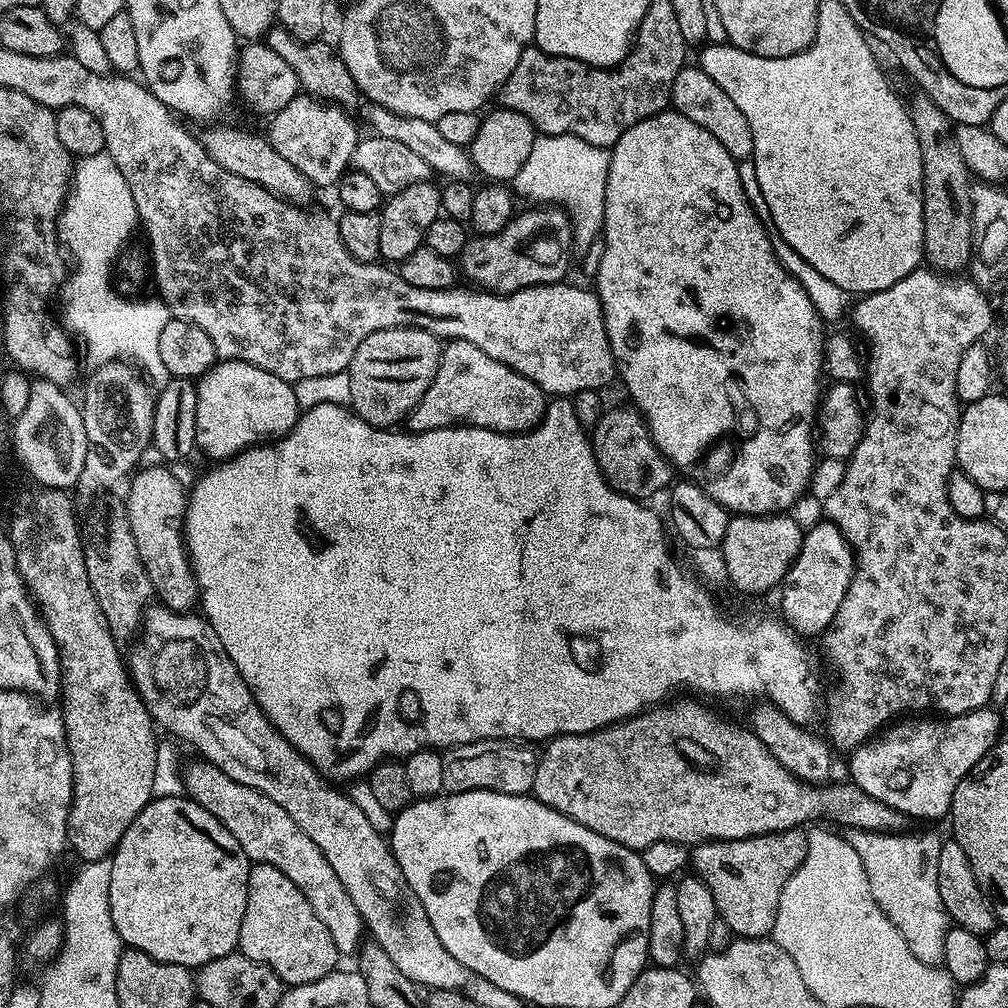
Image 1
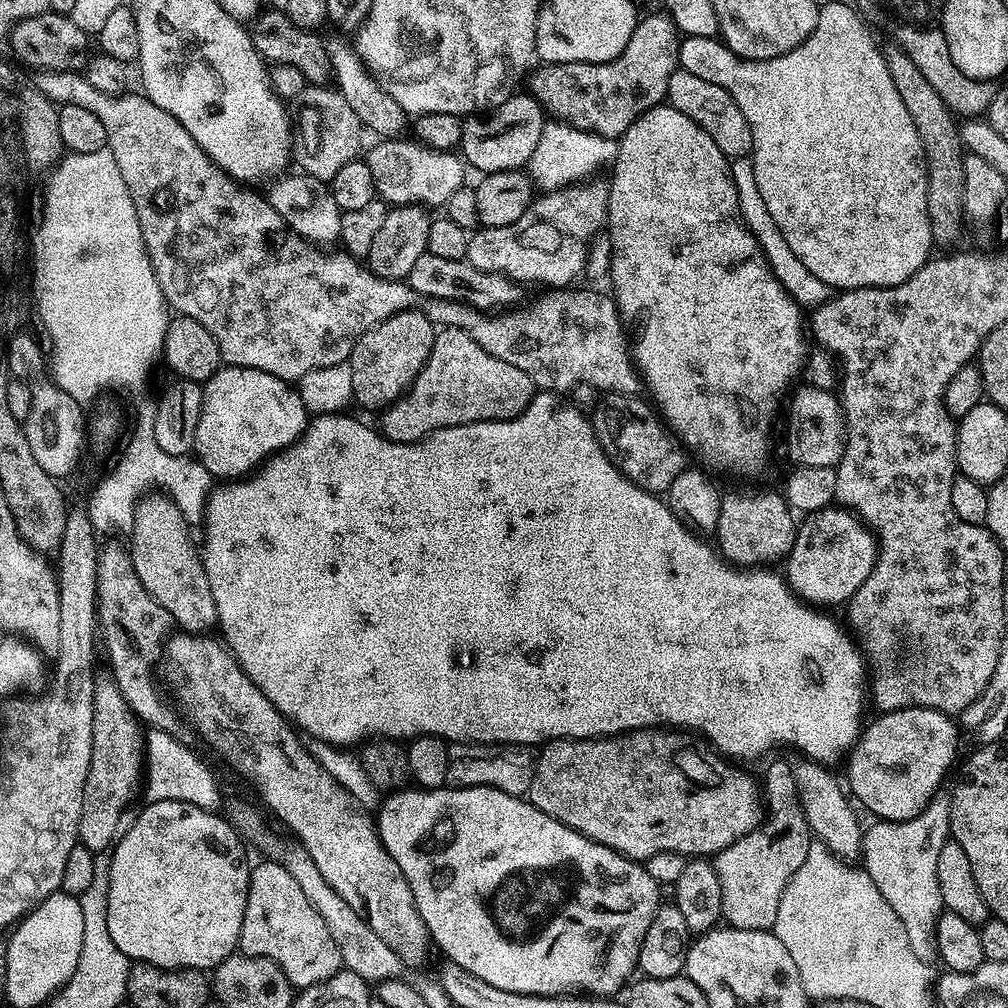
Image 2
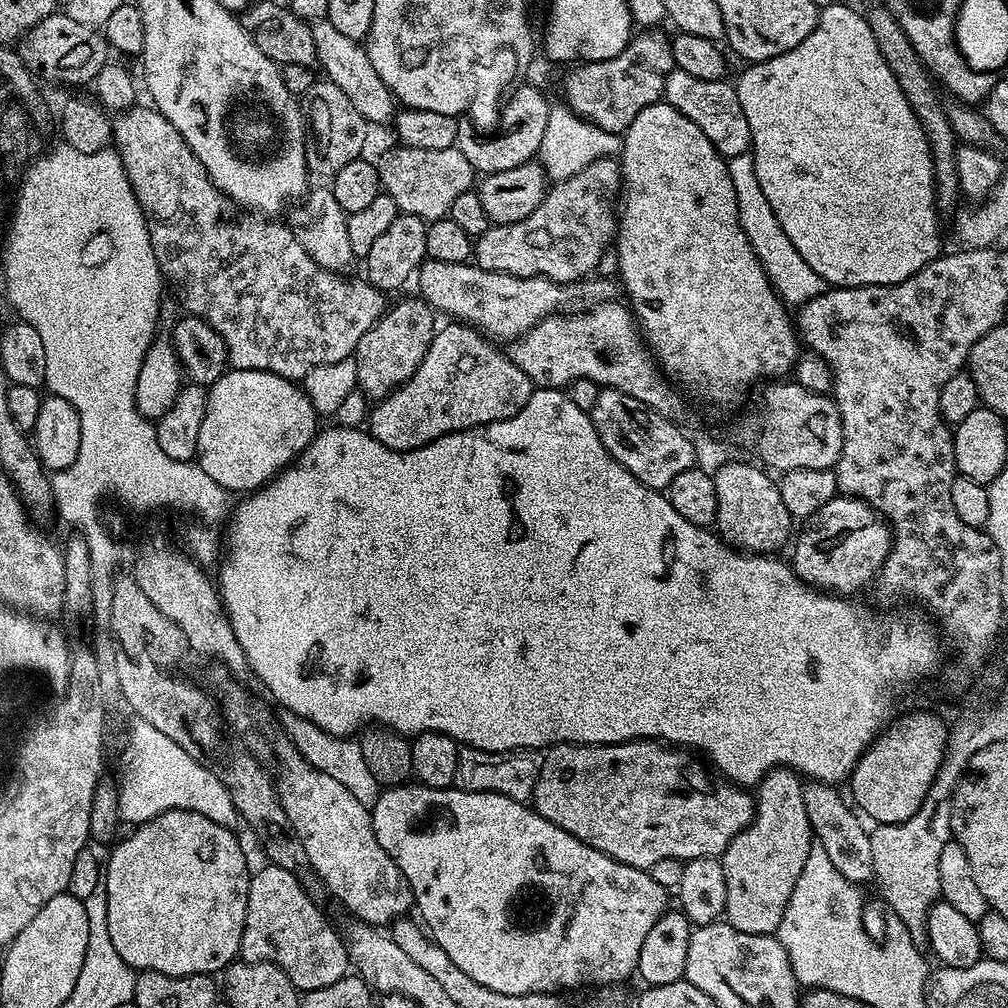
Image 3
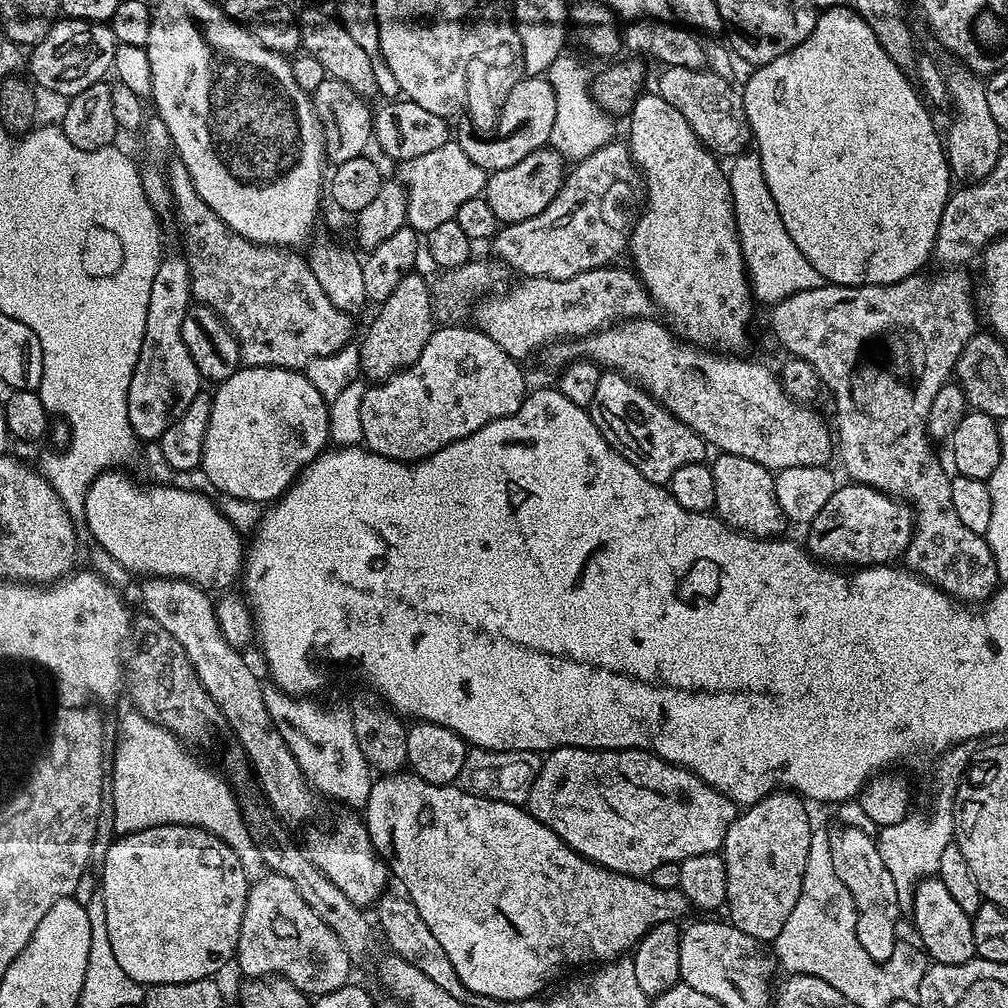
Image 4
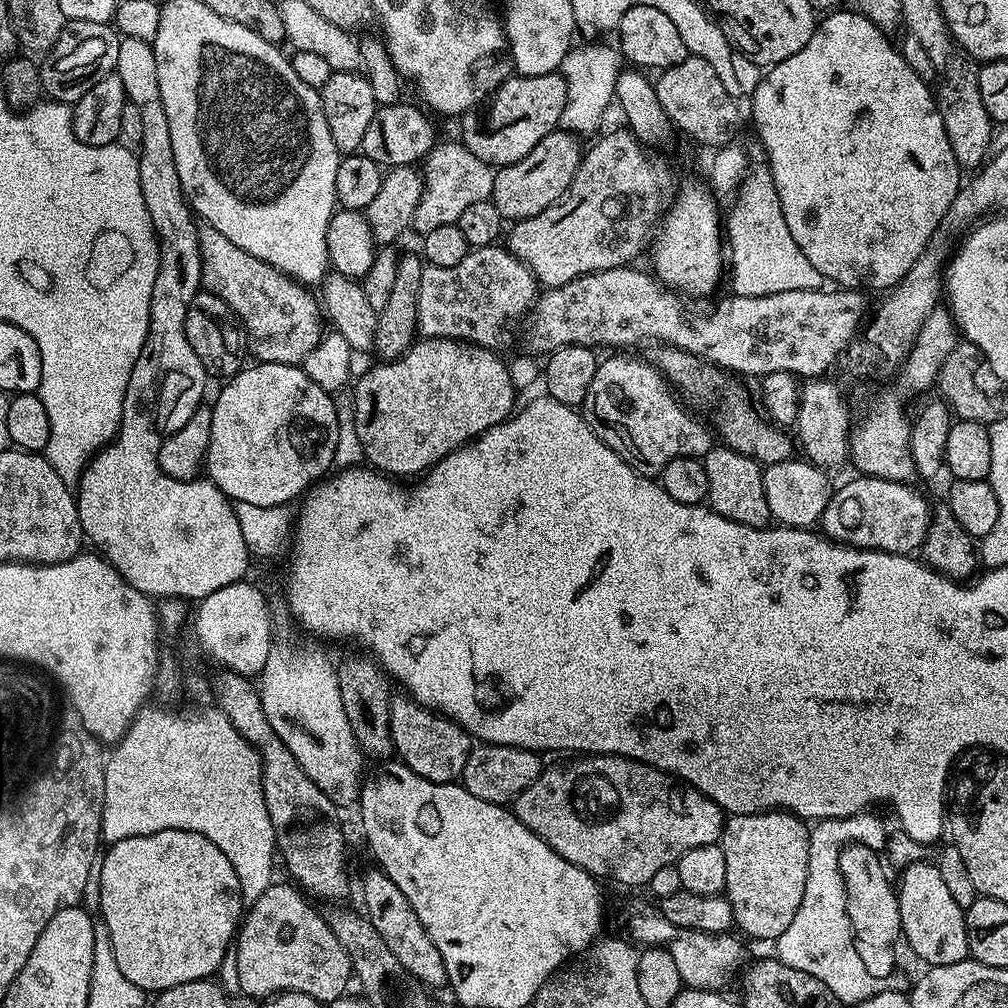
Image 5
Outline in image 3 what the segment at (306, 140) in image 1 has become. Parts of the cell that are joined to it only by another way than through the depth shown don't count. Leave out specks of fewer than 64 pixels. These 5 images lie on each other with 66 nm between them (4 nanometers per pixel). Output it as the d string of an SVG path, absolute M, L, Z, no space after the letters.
M327 78L313 82L302 98L302 107L310 133L310 143L306 148L309 173L316 175L317 172L324 178L330 178L335 172L342 170L346 162L361 159L363 152L360 151L368 140L370 125L362 118L362 114L358 114L358 110L354 110L350 98L346 98L346 94L342 94L342 90L338 90L334 82Z

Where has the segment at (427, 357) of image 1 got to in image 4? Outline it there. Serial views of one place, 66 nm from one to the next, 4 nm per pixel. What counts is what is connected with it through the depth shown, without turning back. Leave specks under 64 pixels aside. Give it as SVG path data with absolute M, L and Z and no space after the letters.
M410 274L398 282L398 290L379 305L376 321L369 326L364 341L359 341L360 371L369 381L388 380L394 373L409 368L432 337L434 309L430 284L416 275Z

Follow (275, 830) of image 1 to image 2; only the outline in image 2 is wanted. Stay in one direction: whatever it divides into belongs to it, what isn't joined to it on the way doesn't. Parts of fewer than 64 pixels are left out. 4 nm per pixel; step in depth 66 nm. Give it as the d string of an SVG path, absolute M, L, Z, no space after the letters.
M236 800L229 806L226 816L241 837L247 838L249 841L251 841L250 839L260 840L261 846L268 851L265 853L271 854L278 863L286 866L286 870L290 870L290 874L294 874L298 886L302 886L302 894L306 894L306 898L310 898L310 906L314 906L314 910L318 910L318 914L322 914L322 918L330 926L330 934L334 934L334 942L338 942L341 965L347 971L358 974L363 980L369 982L393 980L403 973L400 971L405 971L406 965L400 956L394 954L394 950L390 950L390 946L386 946L386 942L382 942L382 938L378 938L378 934L374 934L374 930L370 930L370 926L363 916L359 916L354 911L350 902L346 902L346 898L339 896L334 890L334 886L330 886L330 882L326 882L326 878L322 878L322 870L318 870L318 866L314 866L314 858L310 858L310 854L304 849L303 844L296 842L292 845L287 844L284 840L279 840L268 829L263 814L252 804L244 805L242 801Z

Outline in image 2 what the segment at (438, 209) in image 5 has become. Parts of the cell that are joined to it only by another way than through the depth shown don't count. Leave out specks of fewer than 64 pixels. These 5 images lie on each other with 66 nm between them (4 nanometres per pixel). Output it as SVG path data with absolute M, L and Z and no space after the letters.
M377 139L375 141L377 144L368 153L366 152L370 174L374 174L377 197L389 206L447 205L450 194L454 194L454 190L465 187L465 161L455 151L439 152L436 148L417 142L415 139L412 139L413 141L404 139Z

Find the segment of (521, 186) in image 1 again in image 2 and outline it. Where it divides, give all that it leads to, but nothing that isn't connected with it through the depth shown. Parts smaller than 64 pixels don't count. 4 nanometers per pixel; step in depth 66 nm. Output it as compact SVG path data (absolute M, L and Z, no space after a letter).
M548 122L542 130L542 138L538 138L538 146L534 146L534 154L528 159L526 171L537 189L570 188L595 177L599 168L607 169L616 159L616 145L617 141L605 136L583 132L569 124Z

